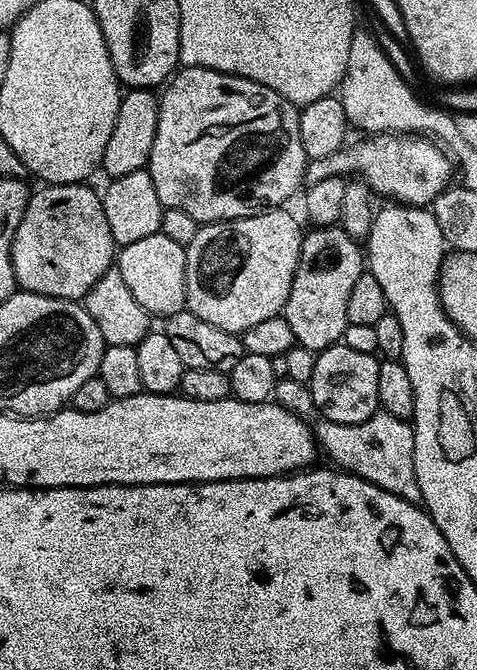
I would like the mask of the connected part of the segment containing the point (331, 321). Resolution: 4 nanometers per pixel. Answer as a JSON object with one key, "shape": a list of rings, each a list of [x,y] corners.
{"shape":[[[316,226],[313,232],[305,231],[300,242],[300,257],[294,270],[294,282],[284,303],[282,317],[290,324],[293,338],[299,347],[318,353],[332,344],[343,341],[344,331],[349,324],[346,318],[346,302],[354,282],[366,271],[366,256],[361,245],[346,230],[339,226]]]}

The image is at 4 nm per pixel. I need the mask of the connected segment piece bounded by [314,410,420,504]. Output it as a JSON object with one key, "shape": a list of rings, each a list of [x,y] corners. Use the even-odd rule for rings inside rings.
{"shape":[[[377,410],[370,419],[361,424],[335,424],[321,419],[315,425],[317,445],[329,456],[337,469],[351,472],[352,475],[408,500],[420,504],[418,478],[414,474],[414,434],[407,420],[394,418],[390,413]]]}

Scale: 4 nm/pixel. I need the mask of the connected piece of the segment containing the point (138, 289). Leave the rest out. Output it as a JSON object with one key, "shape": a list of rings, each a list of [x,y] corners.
{"shape":[[[160,231],[142,238],[139,242],[123,245],[118,252],[118,267],[130,294],[138,298],[142,306],[153,317],[167,318],[186,308],[186,248],[185,245],[173,242]]]}

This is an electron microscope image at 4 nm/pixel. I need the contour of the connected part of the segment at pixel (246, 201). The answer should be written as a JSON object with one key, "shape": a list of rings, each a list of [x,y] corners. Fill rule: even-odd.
{"shape":[[[181,67],[163,85],[158,99],[158,130],[154,134],[154,150],[150,150],[150,158],[146,171],[150,178],[154,178],[154,191],[158,194],[158,202],[162,202],[165,208],[183,210],[190,214],[201,225],[215,224],[218,220],[237,220],[243,216],[255,216],[257,212],[275,209],[284,206],[288,199],[301,191],[304,184],[304,167],[308,165],[309,159],[302,150],[302,138],[300,137],[300,108],[291,104],[282,94],[270,90],[270,86],[262,86],[250,78],[231,76],[218,70],[209,68],[185,68]]]}

